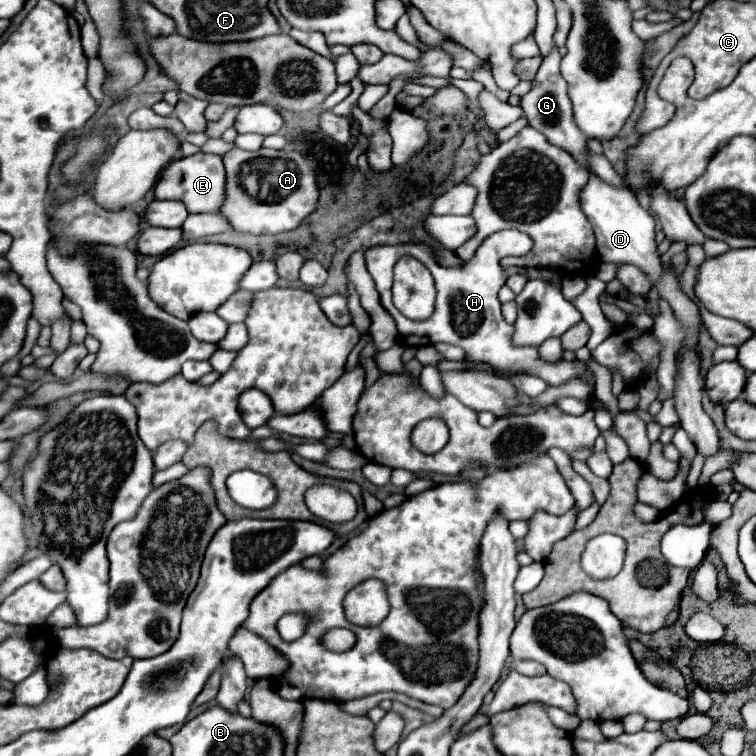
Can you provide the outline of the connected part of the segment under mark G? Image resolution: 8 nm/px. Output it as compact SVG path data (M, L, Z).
M553 46L551 54L543 58L543 64L533 80L533 88L521 98L521 108L529 120L529 124L533 124L535 130L539 130L541 134L545 134L545 138L553 144L563 148L565 152L569 152L589 174L593 174L593 170L589 168L589 152L587 152L587 138L585 134L575 126L573 122L573 110L571 110L571 100L567 96L567 84L559 74L559 62L561 62L561 54L557 50L557 46Z

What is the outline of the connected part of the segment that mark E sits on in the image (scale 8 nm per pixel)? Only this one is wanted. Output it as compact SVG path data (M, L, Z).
M199 152L181 160L173 160L169 166L163 168L155 184L155 198L181 200L185 202L187 212L217 212L217 206L221 206L225 194L223 184L225 184L225 168L221 156Z

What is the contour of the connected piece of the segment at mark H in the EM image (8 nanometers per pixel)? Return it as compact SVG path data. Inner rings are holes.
M519 230L495 232L493 236L489 236L481 244L475 258L461 264L461 266L439 264L437 250L433 246L423 244L423 242L407 242L407 244L397 244L397 246L377 246L377 248L371 248L365 252L365 260L367 260L367 270L373 276L377 292L381 296L381 304L387 310L395 310L389 314L393 316L403 342L423 342L423 346L437 343L455 344L455 346L461 346L467 354L467 358L473 362L485 362L485 364L491 364L493 368L503 370L503 372L533 374L533 376L543 378L549 386L559 386L559 384L567 382L571 376L581 376L581 374L587 376L589 380L593 380L593 374L581 362L569 364L569 362L561 360L557 364L547 364L547 362L539 360L537 348L513 348L513 344L511 344L513 326L507 324L501 316L501 302L497 300L497 292L507 282L509 276L513 276L513 274L525 276L525 270L515 268L515 266L503 268L499 264L499 260L503 256L523 256L525 252L531 250L529 240L531 240L531 236L525 232L519 232ZM405 254L415 256L423 264L427 264L427 268L431 270L431 274L435 278L435 288L437 288L435 312L423 321L406 318L391 302L393 266Z

